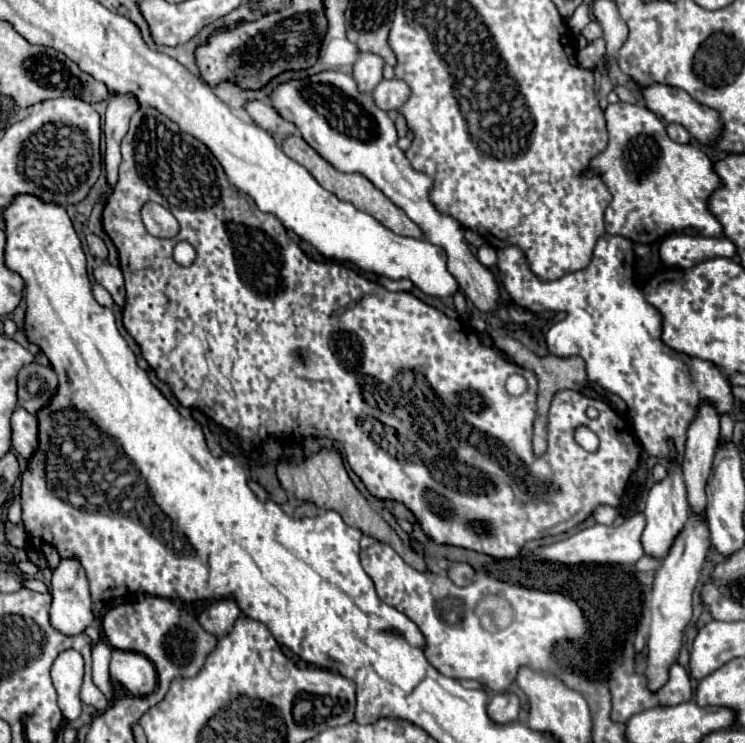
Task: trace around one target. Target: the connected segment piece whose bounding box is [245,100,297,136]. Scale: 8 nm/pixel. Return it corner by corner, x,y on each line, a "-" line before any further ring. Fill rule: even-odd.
251,100
245,104
245,110
253,118
253,122
263,130
267,130
269,134
281,134
281,136
297,134
297,128
291,122
285,122
283,118
279,118
279,114
269,106
269,102

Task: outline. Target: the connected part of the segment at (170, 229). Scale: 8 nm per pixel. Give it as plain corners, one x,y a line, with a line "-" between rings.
148,202
141,209
142,221
147,232
157,238
175,238
179,234
179,222
163,206

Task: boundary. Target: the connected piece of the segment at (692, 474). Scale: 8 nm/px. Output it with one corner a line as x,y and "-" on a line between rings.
703,404
697,412
697,418
691,422
687,430
687,444
685,444
685,458
683,458
683,478
685,478
685,488
687,488
687,500
691,506
693,514
703,514
707,508
707,494
705,486
711,476
711,466
713,458
717,452
717,442
719,442
719,414
715,412
713,406

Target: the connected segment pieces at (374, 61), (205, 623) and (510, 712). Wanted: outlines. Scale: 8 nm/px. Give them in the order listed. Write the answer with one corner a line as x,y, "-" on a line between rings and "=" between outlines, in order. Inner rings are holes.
361,54
359,60
353,64
353,78
359,86
359,92
371,94
373,88
383,80
381,76
383,60
375,54
=
225,598
225,600
217,600
217,602
209,604
207,608
203,608
199,614
199,624
209,634
223,638
233,630
239,616
241,616
241,610
235,604
235,600
=
503,692
503,694
493,694
489,704
487,704
487,714
495,724
507,724
515,722
519,714
519,698
513,692

